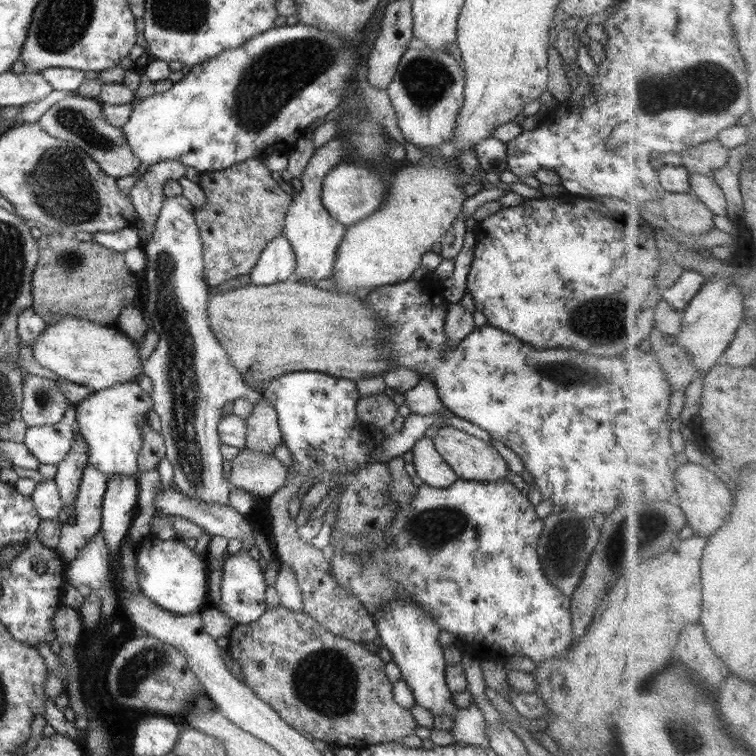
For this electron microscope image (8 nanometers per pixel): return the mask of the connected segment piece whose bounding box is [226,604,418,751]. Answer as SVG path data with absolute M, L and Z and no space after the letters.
M281 604L274 607L272 605L267 605L266 610L262 613L262 617L256 620L256 622L250 624L235 624L234 628L232 628L232 633L228 636L228 646L226 650L232 656L232 659L242 668L245 686L248 686L248 689L252 690L262 702L266 702L268 706L274 709L290 726L292 726L292 728L300 732L308 732L308 734L312 734L313 738L318 738L338 747L350 747L360 751L373 744L400 741L404 736L413 734L418 725L412 713L405 707L397 704L396 700L394 700L392 694L393 684L390 682L390 678L385 674L384 668L386 663L379 656L378 652L370 652L368 648L364 648L359 642L335 636L319 623L316 623L316 620L311 618L310 615L306 614L303 610L296 612Z

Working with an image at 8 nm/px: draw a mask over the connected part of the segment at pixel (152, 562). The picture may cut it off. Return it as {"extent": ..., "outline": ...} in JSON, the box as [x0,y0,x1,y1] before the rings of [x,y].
{"extent":[136,532,209,615],"outline":[[[152,532],[140,542],[136,553],[139,588],[153,603],[174,614],[187,615],[209,605],[209,572],[206,555],[198,554],[180,539],[162,540]]]}

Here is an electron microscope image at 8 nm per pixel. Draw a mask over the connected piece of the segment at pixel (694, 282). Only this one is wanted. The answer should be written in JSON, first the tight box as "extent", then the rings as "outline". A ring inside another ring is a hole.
{"extent":[662,269,709,312],"outline":[[[686,269],[682,279],[670,289],[663,290],[662,295],[674,308],[684,312],[708,282],[709,278],[699,270]]]}

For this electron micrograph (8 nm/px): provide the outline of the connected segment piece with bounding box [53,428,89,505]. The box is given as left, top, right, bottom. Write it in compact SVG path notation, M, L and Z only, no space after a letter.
M79 428L75 429L73 446L62 462L57 464L57 471L53 481L57 484L59 495L63 504L74 504L79 491L80 479L85 464L88 463L89 454L87 444L80 434Z

